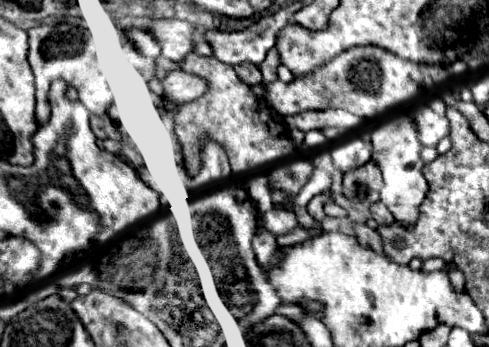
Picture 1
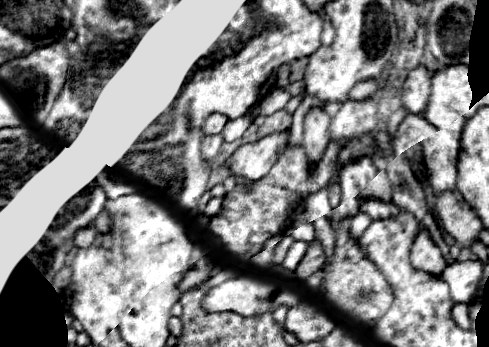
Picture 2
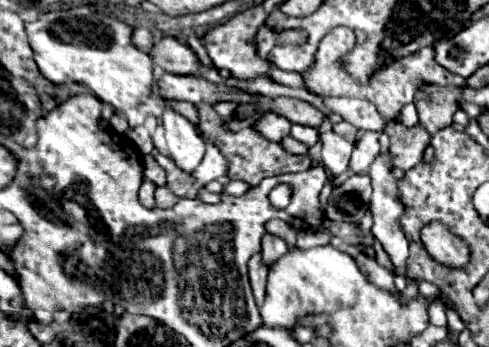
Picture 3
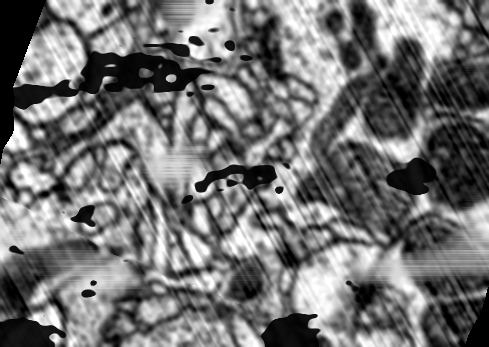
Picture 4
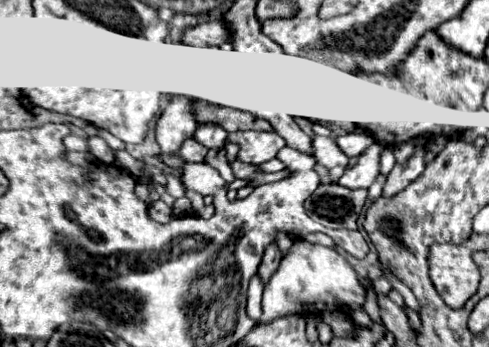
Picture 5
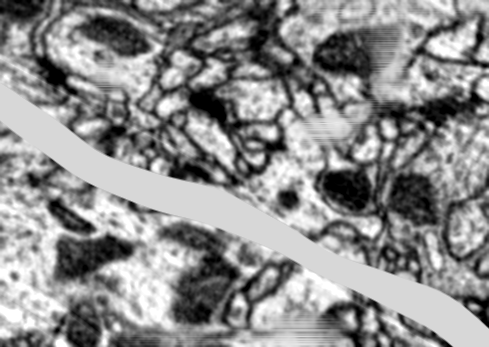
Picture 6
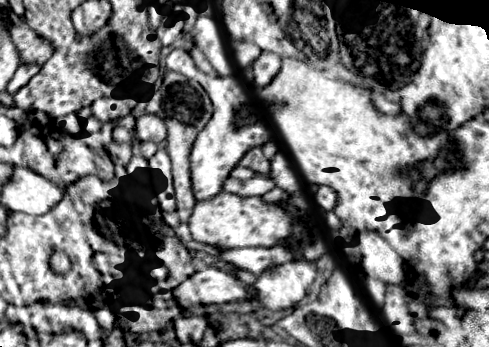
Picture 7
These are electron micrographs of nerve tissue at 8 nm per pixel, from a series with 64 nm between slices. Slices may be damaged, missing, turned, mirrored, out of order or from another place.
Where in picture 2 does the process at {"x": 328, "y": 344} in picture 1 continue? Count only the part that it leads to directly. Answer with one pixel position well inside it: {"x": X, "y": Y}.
{"x": 83, "y": 238}

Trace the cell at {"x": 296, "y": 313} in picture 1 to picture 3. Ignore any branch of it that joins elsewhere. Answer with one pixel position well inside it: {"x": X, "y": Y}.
{"x": 303, "y": 334}

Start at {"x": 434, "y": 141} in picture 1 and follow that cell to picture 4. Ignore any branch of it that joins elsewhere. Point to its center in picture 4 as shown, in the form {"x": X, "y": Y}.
{"x": 152, "y": 310}

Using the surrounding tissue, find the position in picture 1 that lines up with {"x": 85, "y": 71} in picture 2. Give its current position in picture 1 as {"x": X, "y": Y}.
{"x": 115, "y": 278}

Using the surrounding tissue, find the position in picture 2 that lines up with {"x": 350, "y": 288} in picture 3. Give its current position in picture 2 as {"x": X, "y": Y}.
{"x": 151, "y": 276}

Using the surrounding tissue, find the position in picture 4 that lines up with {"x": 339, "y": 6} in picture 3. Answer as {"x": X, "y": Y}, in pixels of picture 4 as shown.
{"x": 68, "y": 209}

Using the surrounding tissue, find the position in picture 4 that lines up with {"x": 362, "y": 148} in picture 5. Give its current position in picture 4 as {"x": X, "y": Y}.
{"x": 177, "y": 273}

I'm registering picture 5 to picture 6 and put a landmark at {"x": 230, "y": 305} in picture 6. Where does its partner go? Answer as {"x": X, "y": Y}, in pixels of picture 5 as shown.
{"x": 246, "y": 299}

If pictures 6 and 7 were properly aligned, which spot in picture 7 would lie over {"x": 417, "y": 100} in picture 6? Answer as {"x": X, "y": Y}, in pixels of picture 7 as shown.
{"x": 79, "y": 151}

